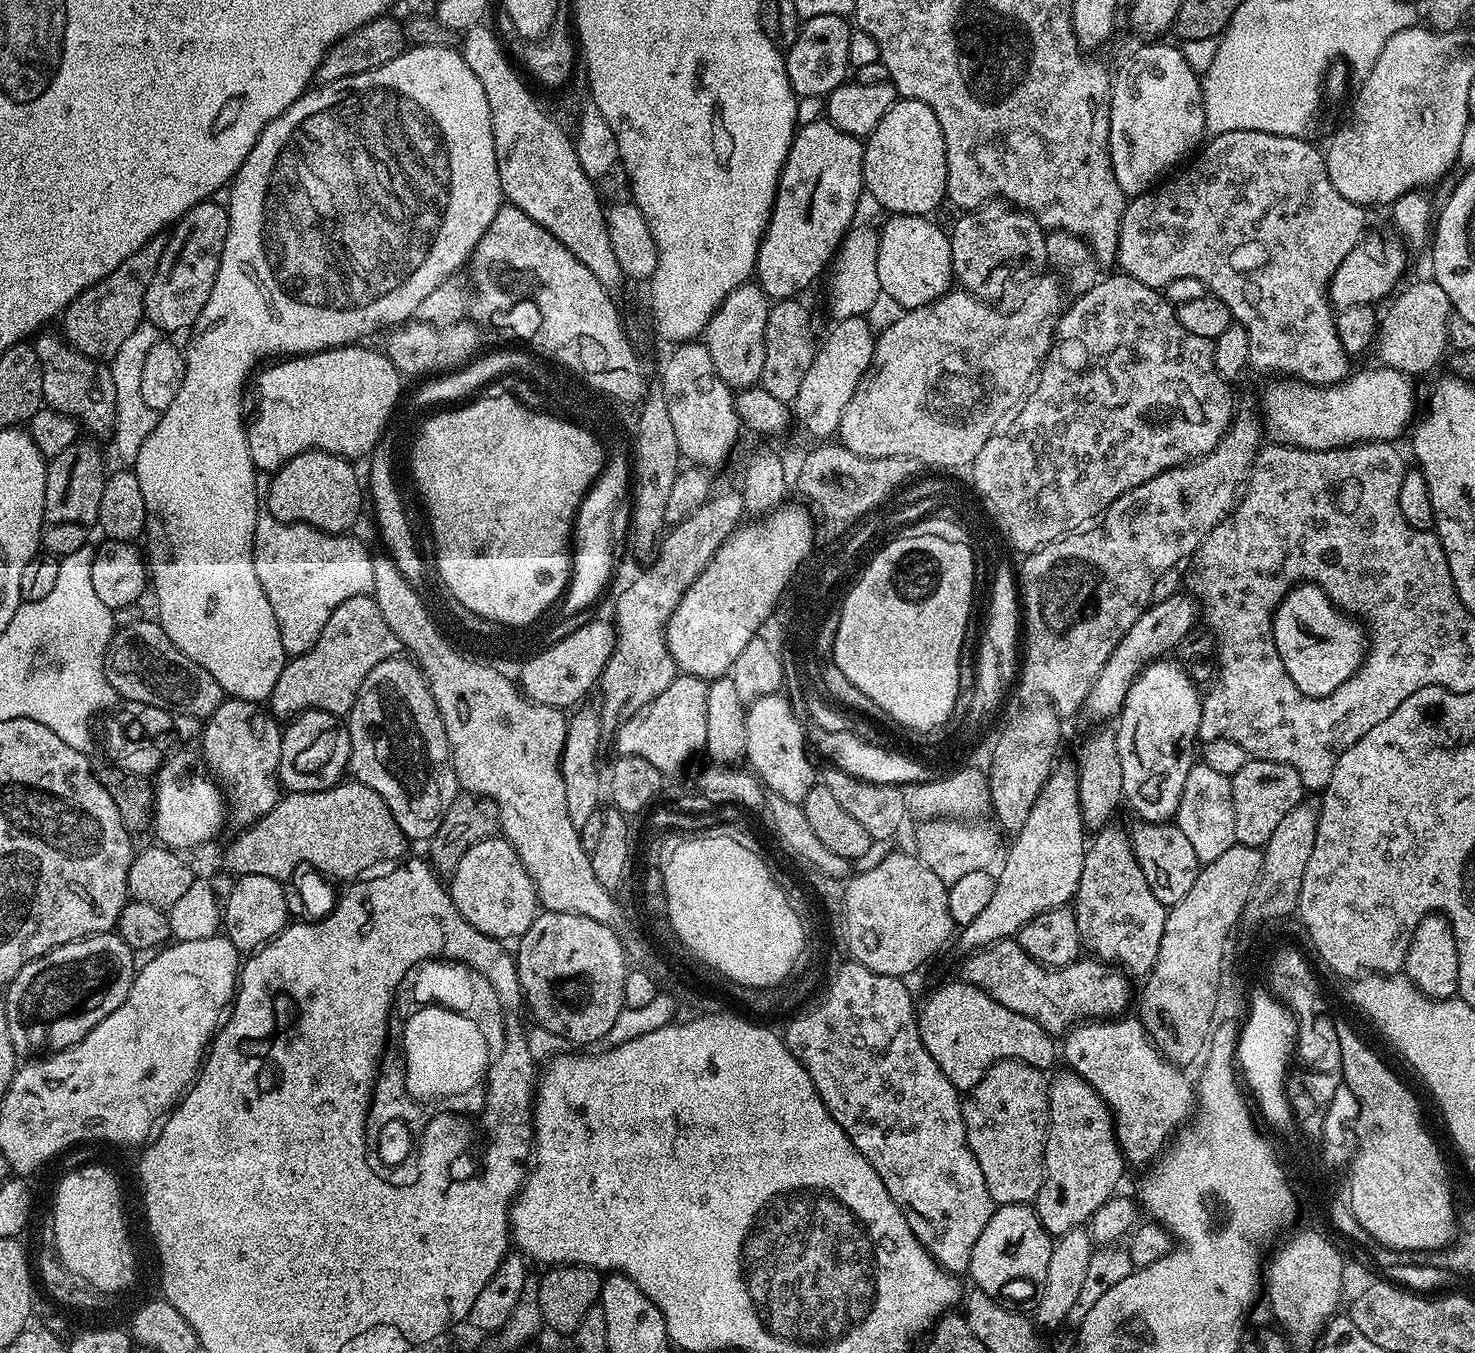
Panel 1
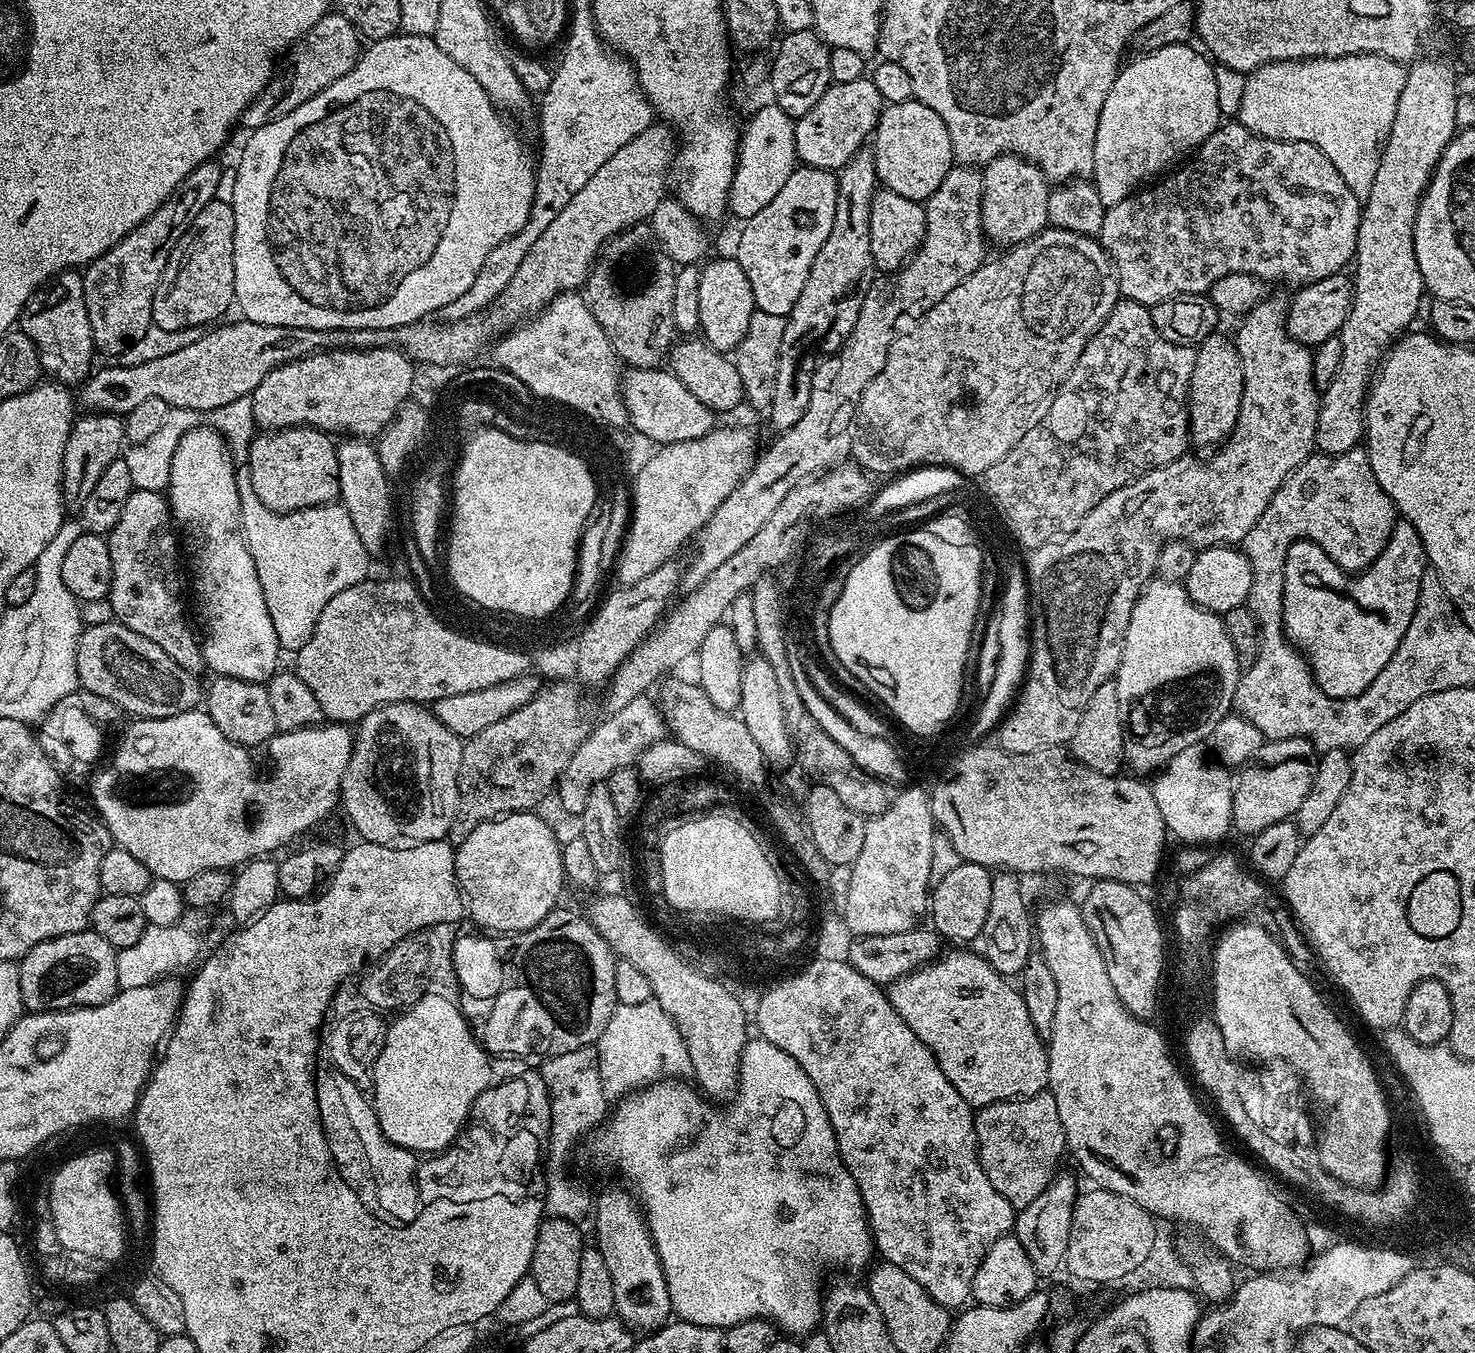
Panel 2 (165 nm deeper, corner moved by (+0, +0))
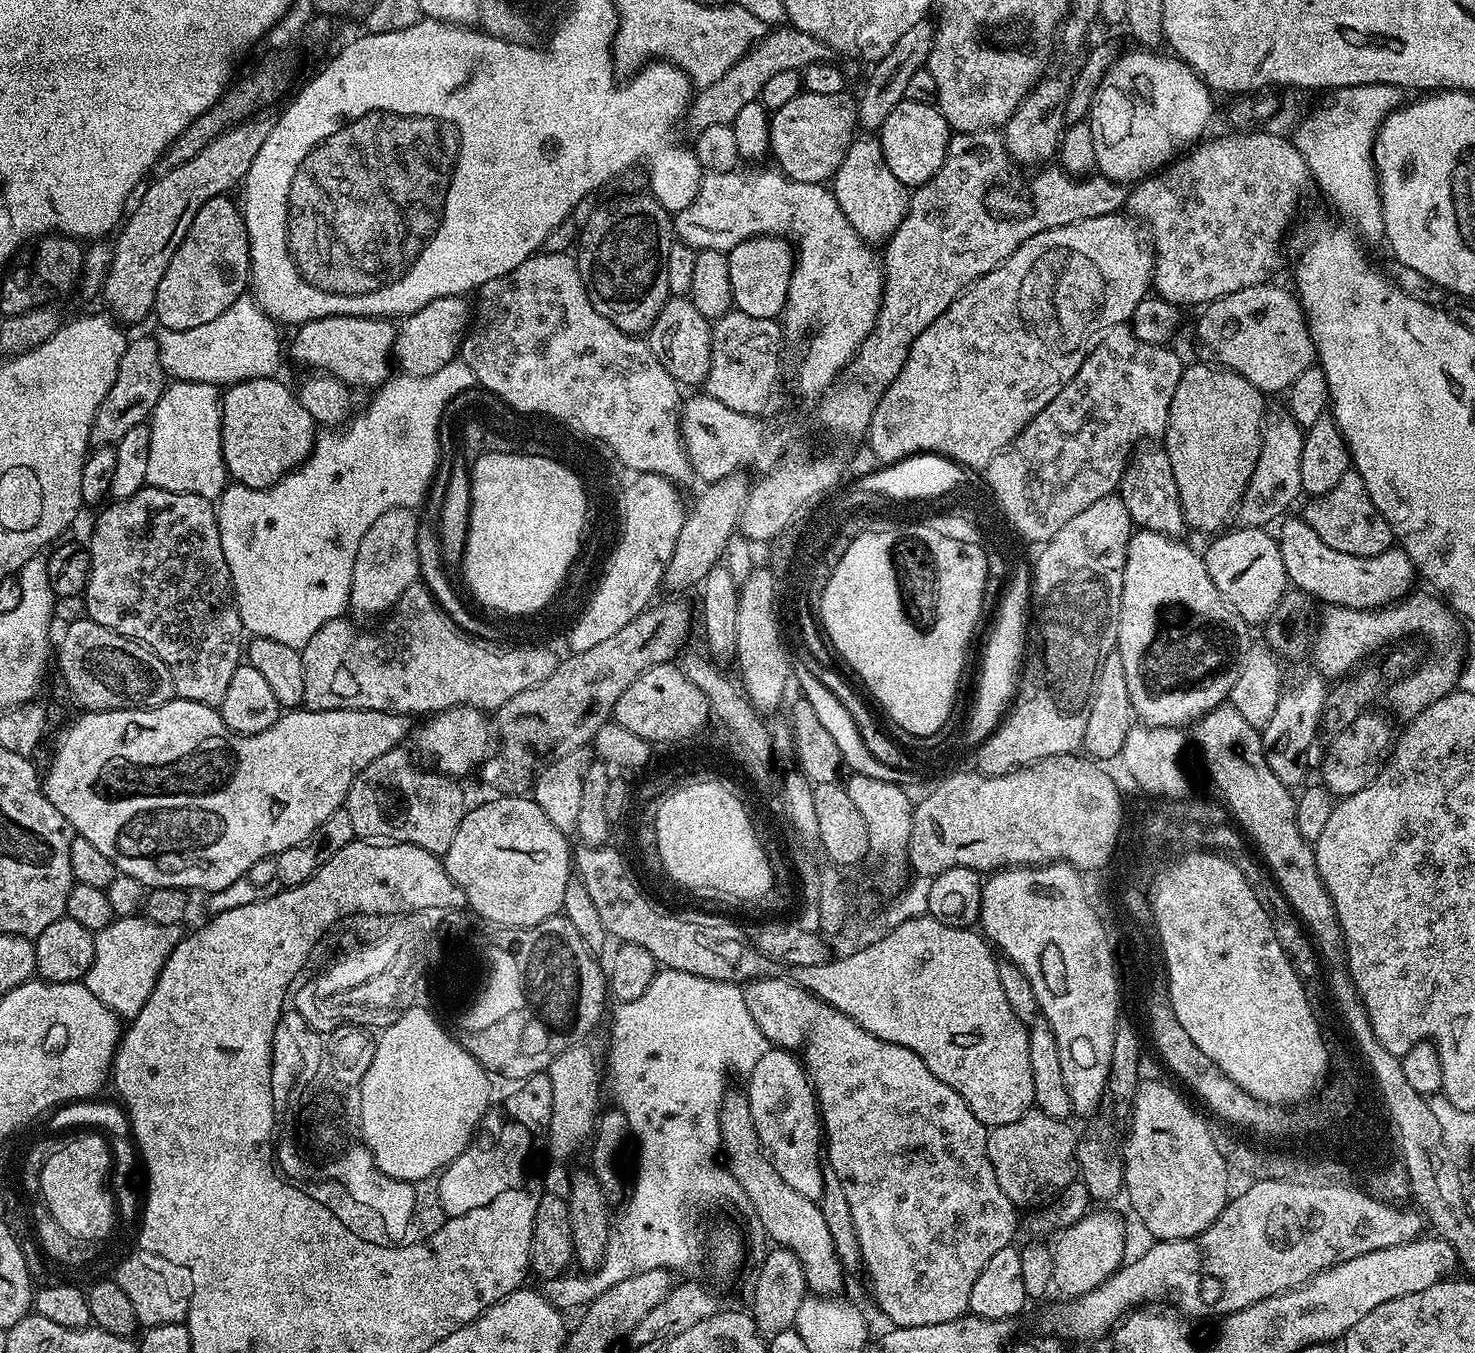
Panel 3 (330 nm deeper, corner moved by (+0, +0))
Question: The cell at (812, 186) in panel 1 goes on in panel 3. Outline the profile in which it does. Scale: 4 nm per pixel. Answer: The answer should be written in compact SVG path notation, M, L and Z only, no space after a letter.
M756 236L752 240L738 242L738 246L731 248L726 255L730 266L730 290L735 311L750 314L750 318L776 320L784 311L790 290L790 278L794 267L793 245L779 236Z

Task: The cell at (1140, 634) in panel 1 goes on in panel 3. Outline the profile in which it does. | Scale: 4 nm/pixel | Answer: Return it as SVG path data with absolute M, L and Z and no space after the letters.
M1236 526L1236 529L1234 528L1217 535L1213 539L1216 541L1208 549L1203 549L1204 565L1214 582L1214 586L1218 586L1218 590L1224 595L1225 602L1248 625L1256 626L1257 624L1257 626L1260 626L1272 617L1273 612L1280 605L1280 600L1289 591L1290 581L1286 574L1286 566L1282 562L1282 554L1280 553L1277 537L1273 533L1271 536L1268 530L1264 528L1246 528L1243 526Z

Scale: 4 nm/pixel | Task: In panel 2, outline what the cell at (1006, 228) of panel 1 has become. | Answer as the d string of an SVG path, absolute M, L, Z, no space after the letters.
M1005 154L983 165L984 189L982 190L982 226L985 237L1001 249L1026 242L1049 227L1046 202L1050 181L1037 164L1023 156Z

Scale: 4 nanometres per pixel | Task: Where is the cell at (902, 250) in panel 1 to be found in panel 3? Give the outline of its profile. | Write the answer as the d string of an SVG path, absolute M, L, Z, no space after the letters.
M860 134L853 139L846 158L842 158L842 166L838 166L830 181L830 187L838 206L842 206L842 214L846 214L846 222L850 222L856 233L873 246L887 241L908 213L909 189L898 182L890 166L886 166L882 146L875 135Z

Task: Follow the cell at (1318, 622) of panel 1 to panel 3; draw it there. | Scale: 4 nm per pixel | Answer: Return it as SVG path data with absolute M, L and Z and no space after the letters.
M1299 515L1291 516L1279 521L1278 543L1288 579L1299 591L1307 592L1317 601L1325 600L1325 605L1353 610L1383 610L1403 601L1413 591L1412 583L1418 580L1418 573L1408 555L1400 547L1387 548L1377 556L1342 554L1342 550L1333 550L1331 546L1326 546L1326 542L1322 542L1322 538L1318 538L1318 534L1314 534L1314 530Z

